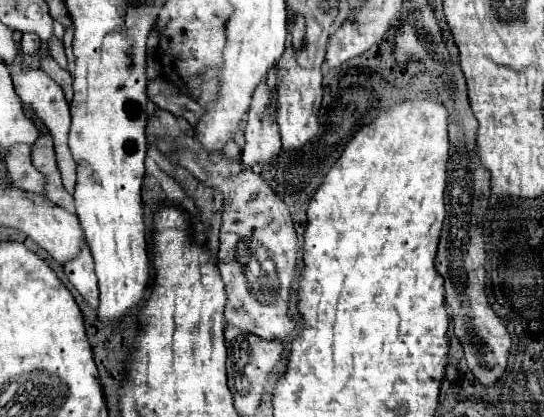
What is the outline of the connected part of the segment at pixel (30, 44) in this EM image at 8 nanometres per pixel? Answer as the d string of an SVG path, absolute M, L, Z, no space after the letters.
M24 33L20 47L22 47L22 53L34 53L40 47L40 39L34 33Z

